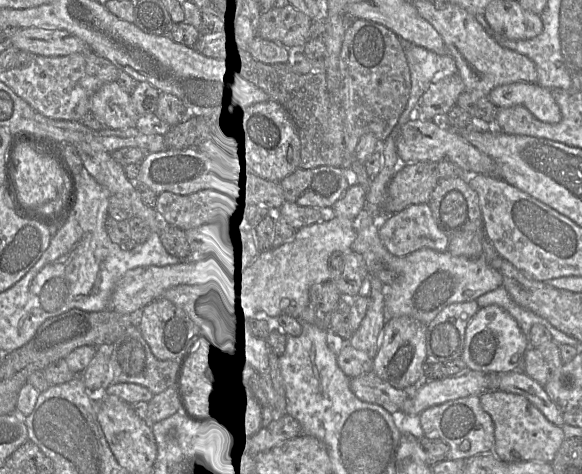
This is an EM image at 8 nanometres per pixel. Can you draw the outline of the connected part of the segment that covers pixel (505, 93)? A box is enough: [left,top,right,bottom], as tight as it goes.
[488,82,562,124]

